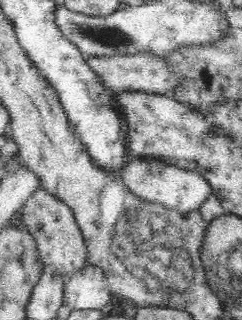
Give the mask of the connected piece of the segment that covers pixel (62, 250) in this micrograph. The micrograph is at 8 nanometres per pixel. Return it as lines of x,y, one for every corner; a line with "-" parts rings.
43,187
24,204
23,224
34,235
41,261
60,275
71,276
88,264
87,246
82,231
74,218
74,211
65,201
45,191

